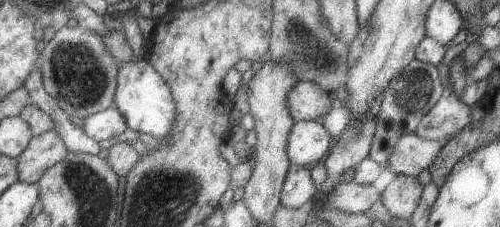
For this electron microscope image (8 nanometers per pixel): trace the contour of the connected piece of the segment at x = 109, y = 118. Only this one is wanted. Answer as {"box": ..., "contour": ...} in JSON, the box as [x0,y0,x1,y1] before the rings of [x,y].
{"box":[80,105,127,142],"contour":[[[111,105],[100,112],[84,117],[80,128],[87,137],[98,142],[103,139],[113,139],[123,133],[127,127],[119,110]]]}

